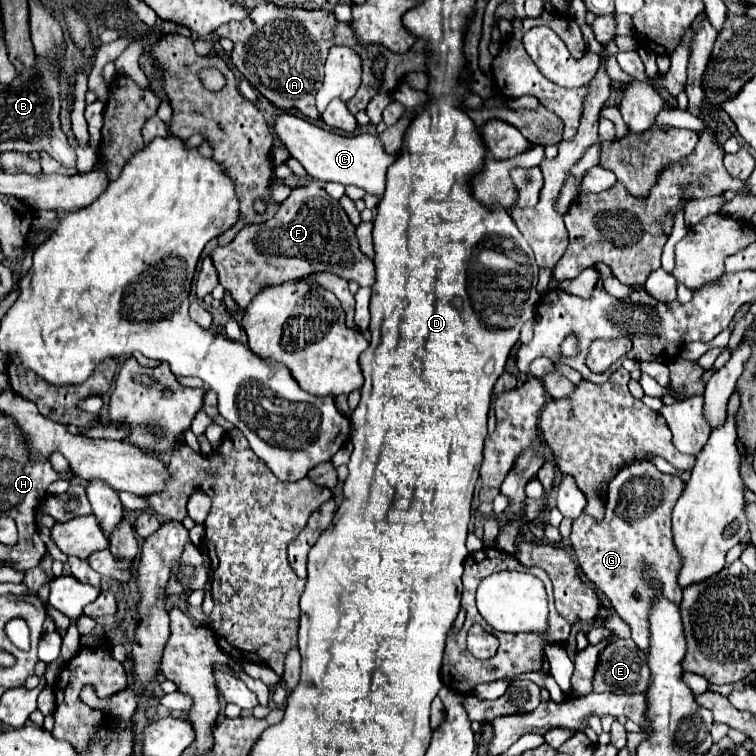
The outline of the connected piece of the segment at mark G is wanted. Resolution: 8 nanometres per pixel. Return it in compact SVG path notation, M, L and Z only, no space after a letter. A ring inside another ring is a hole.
M635 462L623 468L613 478L613 484L609 484L605 520L595 522L587 514L581 514L573 522L573 530L569 536L571 546L581 564L581 570L611 600L611 606L629 624L633 642L643 652L649 652L649 584L645 584L645 568L649 568L651 574L657 576L657 580L661 580L661 592L665 592L665 596L669 596L673 604L681 602L679 584L677 584L677 572L681 570L681 554L677 554L677 546L673 544L671 510L675 508L683 488L685 488L685 482L679 476L663 474L649 462L639 462L639 464Z

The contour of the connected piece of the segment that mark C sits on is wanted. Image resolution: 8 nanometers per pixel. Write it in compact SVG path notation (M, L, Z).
M279 112L273 124L275 136L283 142L289 154L301 162L307 174L321 182L341 182L341 184L355 184L365 188L371 194L383 196L385 190L385 174L395 156L383 150L383 144L375 134L359 134L359 136L339 136L327 132L323 128L313 126L305 118L299 118L291 112Z

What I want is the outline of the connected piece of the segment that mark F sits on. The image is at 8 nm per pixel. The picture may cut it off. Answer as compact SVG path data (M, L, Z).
M311 182L301 188L293 188L289 198L279 206L277 214L267 220L265 224L249 224L237 232L237 236L225 244L217 246L213 252L213 266L219 272L219 282L235 302L239 304L241 310L249 306L253 296L265 286L265 284L283 284L289 280L303 278L311 272L333 272L347 282L357 282L359 286L371 286L373 284L373 262L361 254L357 238L355 238L355 226L349 222L345 210L339 206L339 200L333 200L325 188L321 188L317 182Z

